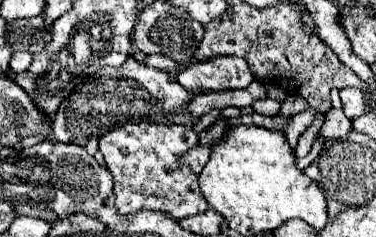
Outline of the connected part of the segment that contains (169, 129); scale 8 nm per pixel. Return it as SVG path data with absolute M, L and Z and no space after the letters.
M176 123L122 125L104 135L104 139L100 139L100 151L104 155L108 171L114 175L118 211L122 215L128 215L140 209L158 209L170 213L174 219L206 211L208 205L200 195L198 175L188 165L178 165L178 159L196 145L198 135L192 129Z

